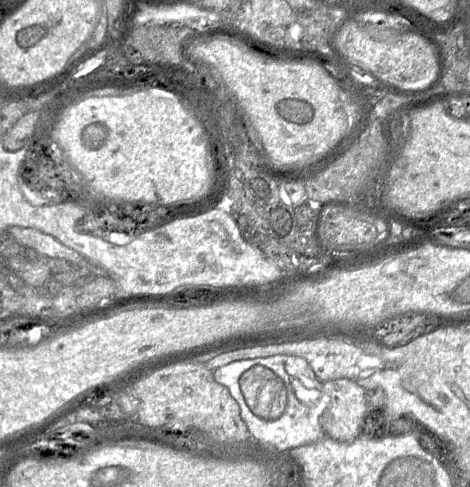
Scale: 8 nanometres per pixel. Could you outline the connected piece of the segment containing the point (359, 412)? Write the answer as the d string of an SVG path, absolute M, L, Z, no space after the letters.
M346 378L323 383L330 398L329 405L320 417L326 436L339 441L351 442L361 434L361 425L368 412L365 389Z

